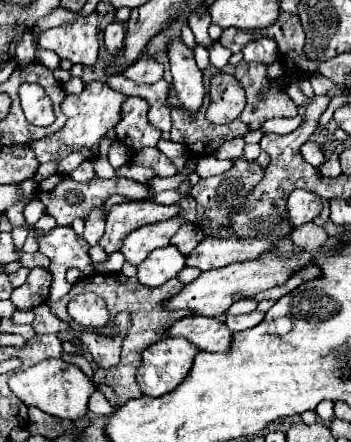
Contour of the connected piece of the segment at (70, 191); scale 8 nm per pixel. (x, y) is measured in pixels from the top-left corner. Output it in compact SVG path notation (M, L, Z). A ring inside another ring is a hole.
M53 174L51 178L47 178L45 182L39 184L37 188L37 196L39 200L45 204L47 208L47 214L51 214L59 226L71 226L71 222L75 218L87 218L87 214L95 208L95 206L101 206L109 196L113 194L121 194L129 200L147 200L147 198L153 198L151 194L151 188L147 184L139 184L139 182L133 182L133 180L127 180L127 178L111 178L111 180L103 180L103 178L93 178L89 182L75 182L73 178L69 176L61 176L61 174Z

